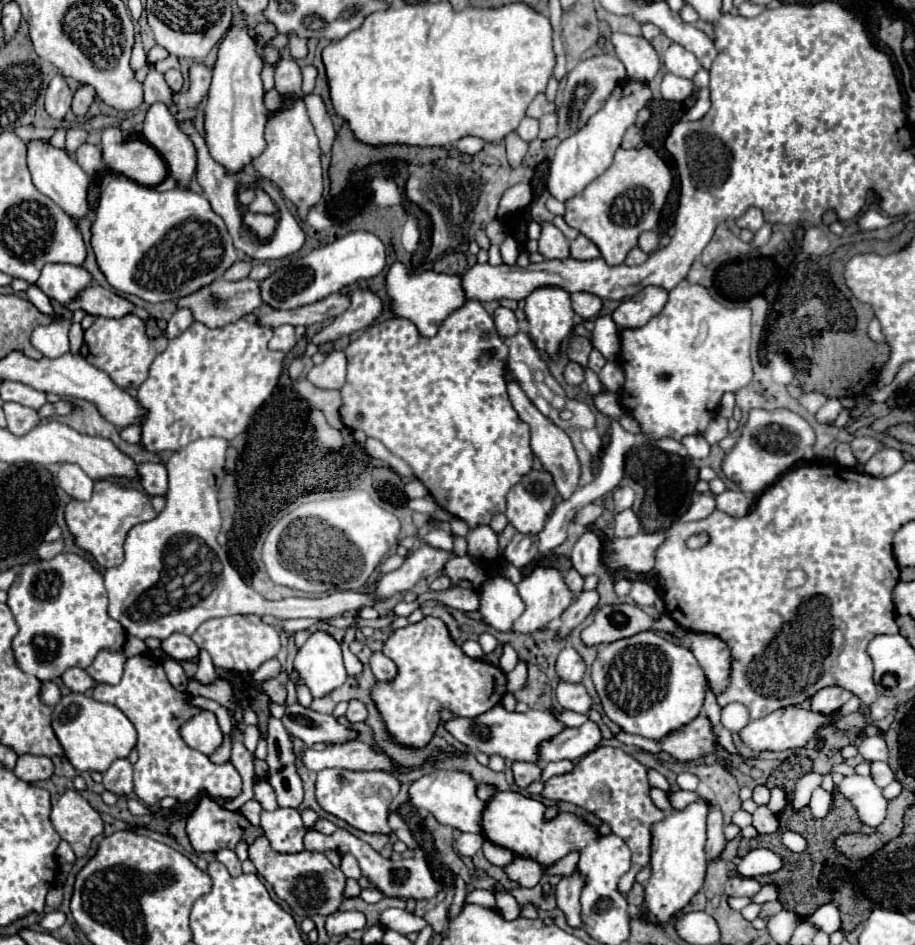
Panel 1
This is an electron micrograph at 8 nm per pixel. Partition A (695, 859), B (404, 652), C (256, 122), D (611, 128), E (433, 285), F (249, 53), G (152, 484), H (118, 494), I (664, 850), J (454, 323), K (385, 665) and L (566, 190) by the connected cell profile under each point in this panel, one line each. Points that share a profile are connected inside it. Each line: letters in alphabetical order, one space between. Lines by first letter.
A I
B
C F
D L
E
G
H
J
K

